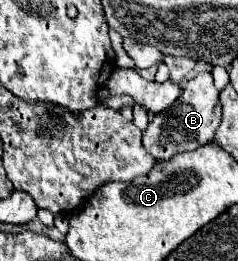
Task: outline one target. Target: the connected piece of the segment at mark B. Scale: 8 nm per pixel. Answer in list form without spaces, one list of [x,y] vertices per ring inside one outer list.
[[[208,71],[198,73],[196,77],[192,77],[186,83],[180,97],[174,101],[174,107],[170,107],[164,113],[158,113],[150,121],[148,129],[144,131],[142,145],[148,149],[148,153],[156,161],[160,161],[160,159],[166,161],[166,159],[174,157],[176,153],[194,151],[194,149],[210,143],[214,137],[214,131],[220,123],[220,115],[214,115],[218,105],[220,105],[220,91],[214,87],[212,73],[208,73]]]

